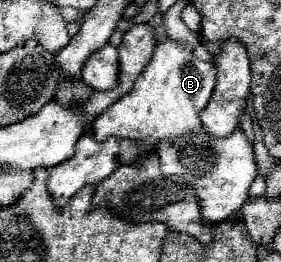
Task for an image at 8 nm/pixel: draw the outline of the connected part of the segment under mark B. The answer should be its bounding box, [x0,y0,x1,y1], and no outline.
[93,37,215,155]

